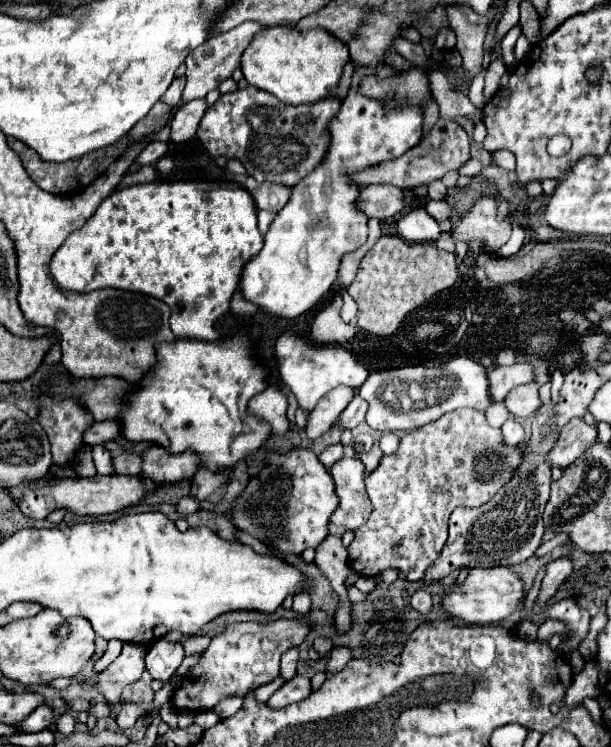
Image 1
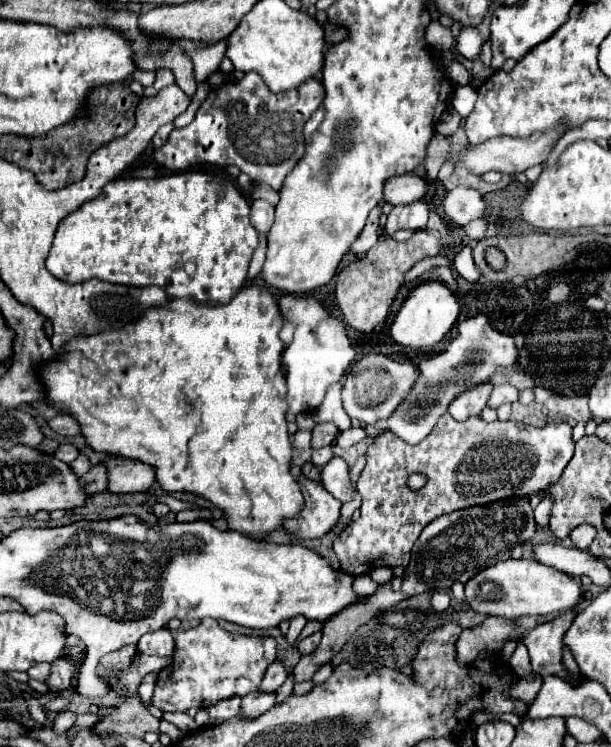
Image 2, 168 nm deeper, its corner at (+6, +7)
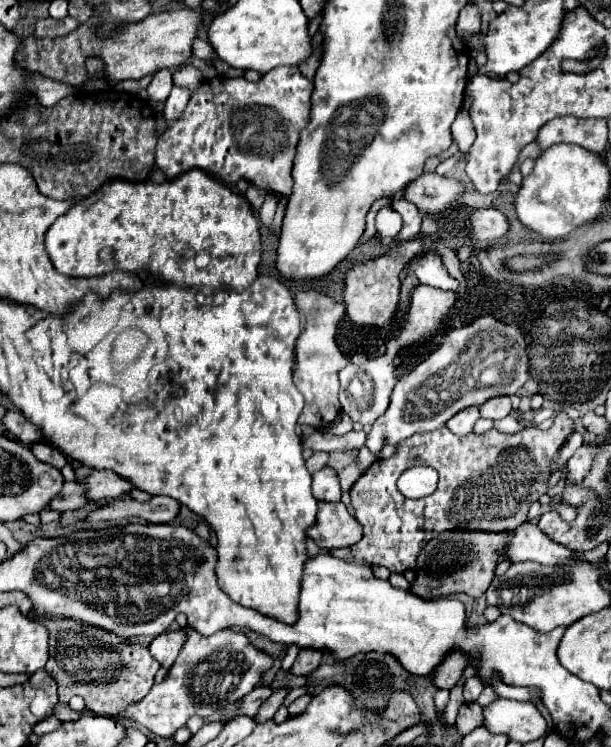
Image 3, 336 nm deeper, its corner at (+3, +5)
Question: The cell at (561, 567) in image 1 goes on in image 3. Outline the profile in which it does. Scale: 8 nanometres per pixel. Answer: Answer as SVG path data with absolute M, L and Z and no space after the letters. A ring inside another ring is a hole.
M459 650L453 652L451 656L447 656L443 660L443 664L437 668L437 676L435 676L435 684L439 688L447 688L451 690L455 684L459 684L459 680L463 678L463 670L467 668L467 656L461 654Z

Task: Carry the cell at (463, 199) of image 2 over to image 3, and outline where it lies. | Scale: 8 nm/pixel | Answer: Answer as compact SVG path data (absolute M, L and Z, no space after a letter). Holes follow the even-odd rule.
M473 208L467 216L469 234L479 244L493 244L507 232L507 218L495 208Z

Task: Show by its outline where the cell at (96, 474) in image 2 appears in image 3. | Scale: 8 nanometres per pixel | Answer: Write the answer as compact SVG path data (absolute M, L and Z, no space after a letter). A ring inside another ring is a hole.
M65 482L63 490L61 490L61 496L57 496L57 500L53 500L51 510L59 510L59 512L77 510L77 508L83 508L87 502L89 502L89 498L87 498L83 482L77 482L77 484L75 482Z

